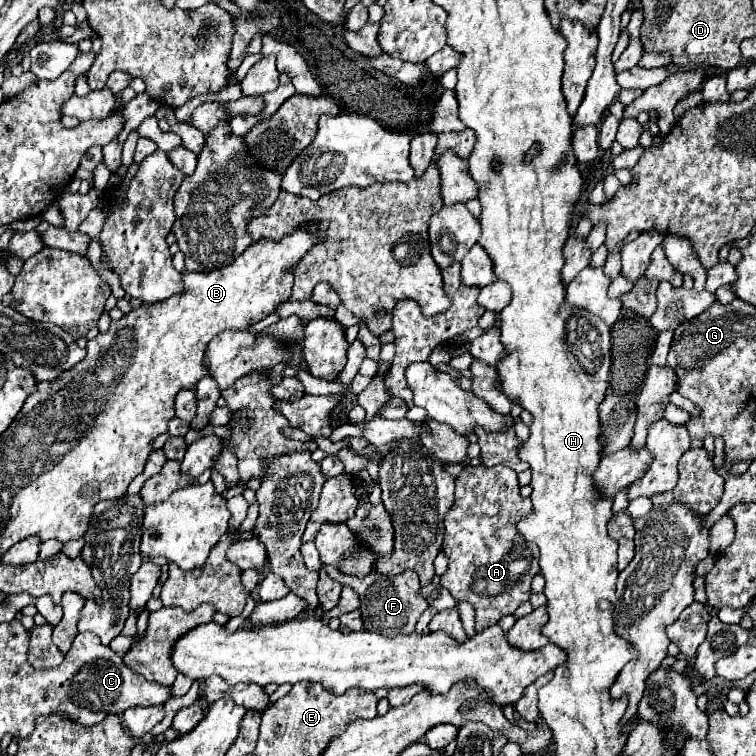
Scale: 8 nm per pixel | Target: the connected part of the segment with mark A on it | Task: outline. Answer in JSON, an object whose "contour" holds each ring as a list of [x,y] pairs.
{"contour":[[[467,465],[459,477],[455,479],[455,503],[445,515],[445,541],[443,553],[449,559],[449,569],[441,577],[441,587],[445,587],[455,601],[467,601],[475,609],[475,631],[497,625],[503,615],[511,615],[523,601],[531,597],[531,579],[539,571],[537,563],[537,547],[527,543],[523,535],[517,531],[517,521],[529,516],[533,508],[529,497],[520,495],[517,473],[513,469],[505,469],[501,465],[489,467],[471,467]]]}

